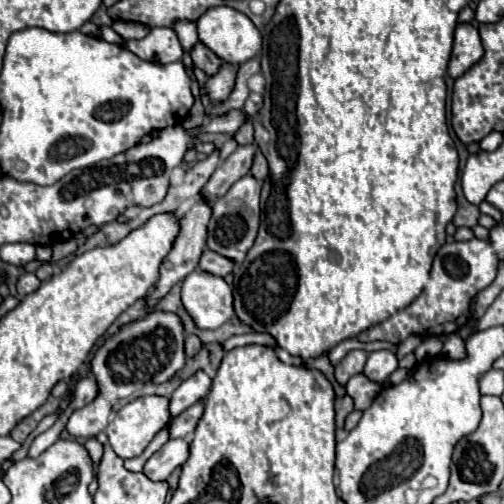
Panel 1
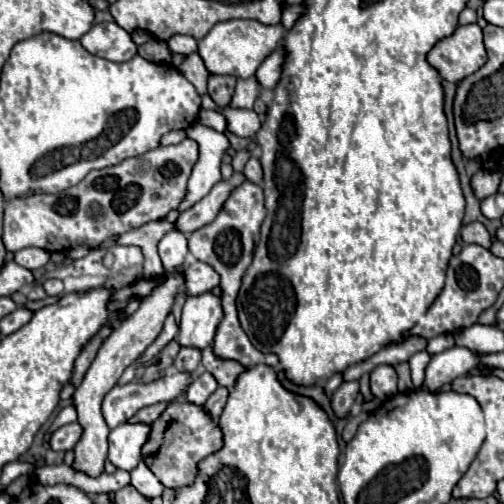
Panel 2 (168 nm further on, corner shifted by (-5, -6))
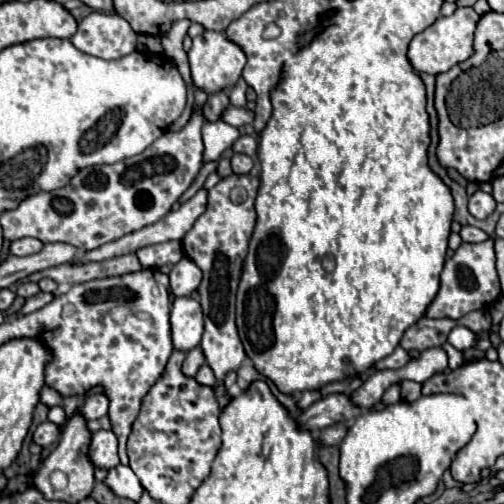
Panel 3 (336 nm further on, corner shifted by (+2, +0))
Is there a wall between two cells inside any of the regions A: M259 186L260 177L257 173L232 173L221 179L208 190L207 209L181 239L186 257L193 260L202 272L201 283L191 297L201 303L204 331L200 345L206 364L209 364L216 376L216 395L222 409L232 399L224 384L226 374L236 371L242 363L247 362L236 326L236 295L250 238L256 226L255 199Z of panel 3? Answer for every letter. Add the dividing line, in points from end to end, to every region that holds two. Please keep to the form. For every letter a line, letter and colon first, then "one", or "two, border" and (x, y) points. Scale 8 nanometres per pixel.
A: one

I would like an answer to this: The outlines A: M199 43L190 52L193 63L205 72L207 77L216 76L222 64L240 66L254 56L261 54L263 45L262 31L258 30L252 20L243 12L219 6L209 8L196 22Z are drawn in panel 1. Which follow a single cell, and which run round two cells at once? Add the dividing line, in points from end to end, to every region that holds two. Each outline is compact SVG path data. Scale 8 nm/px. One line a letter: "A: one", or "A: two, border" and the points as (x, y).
A: two, border (199, 42), (206, 45), (223, 63)

